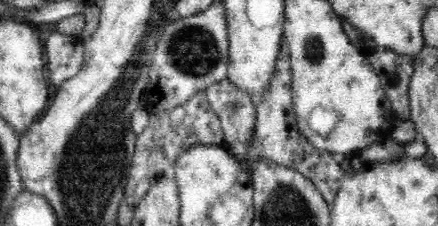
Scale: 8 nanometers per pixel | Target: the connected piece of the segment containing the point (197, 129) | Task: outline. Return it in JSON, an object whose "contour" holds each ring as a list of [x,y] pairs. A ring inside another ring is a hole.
{"contour":[[[206,90],[197,92],[187,103],[170,110],[162,115],[157,114],[148,121],[148,126],[136,136],[134,158],[125,186],[125,201],[137,209],[141,199],[147,195],[151,184],[161,176],[173,175],[173,167],[177,157],[197,144],[209,146],[224,145],[224,131],[214,109],[207,99]]]}

